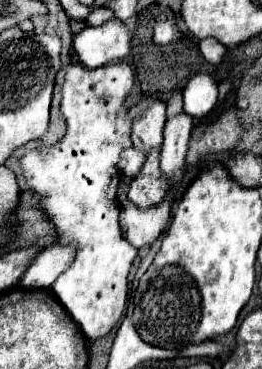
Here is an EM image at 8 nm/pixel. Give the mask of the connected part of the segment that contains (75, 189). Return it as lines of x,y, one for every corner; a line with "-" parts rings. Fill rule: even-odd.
70,55
60,101
66,133
58,143
26,151
18,159
30,193
40,197
36,207
54,225
58,243
76,245
76,259
54,281
52,293
88,339
108,335
122,317
128,295
126,277
138,253
120,233
120,205
116,199
120,181
118,161
122,151
132,145
130,129
134,115
146,107
142,100
130,111
124,107
132,83
134,73
126,63
88,69

